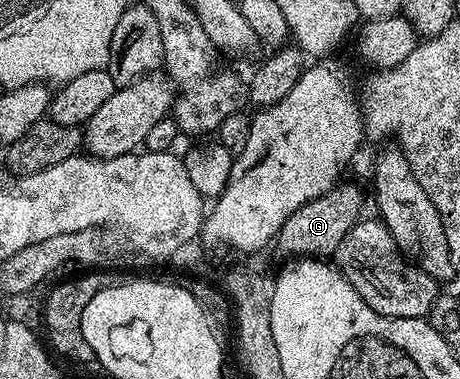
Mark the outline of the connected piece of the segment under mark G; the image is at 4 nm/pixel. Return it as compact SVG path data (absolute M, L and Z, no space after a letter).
M336 184L329 192L317 196L317 200L309 200L309 204L303 204L297 212L293 212L293 216L289 216L289 220L285 220L277 239L277 247L284 254L284 259L306 256L323 260L334 255L337 244L345 240L349 228L360 221L359 209L363 206L362 192L355 186L343 185Z

